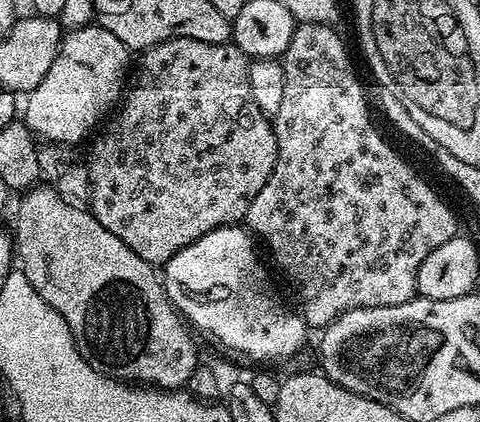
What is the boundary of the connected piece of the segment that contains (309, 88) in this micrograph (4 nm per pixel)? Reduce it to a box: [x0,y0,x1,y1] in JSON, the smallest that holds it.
[244,22,458,328]

